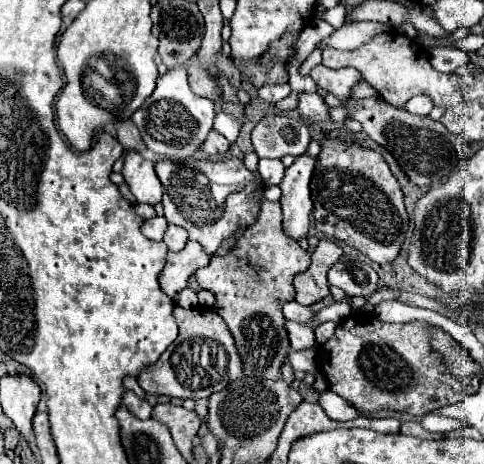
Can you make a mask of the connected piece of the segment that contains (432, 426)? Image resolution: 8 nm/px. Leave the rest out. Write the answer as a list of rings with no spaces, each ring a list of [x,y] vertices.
[[[428,414],[420,420],[420,426],[428,432],[448,432],[448,430],[454,430],[454,428],[460,428],[464,426],[460,420],[452,420],[452,418],[442,418],[442,416],[434,416],[434,414]]]

